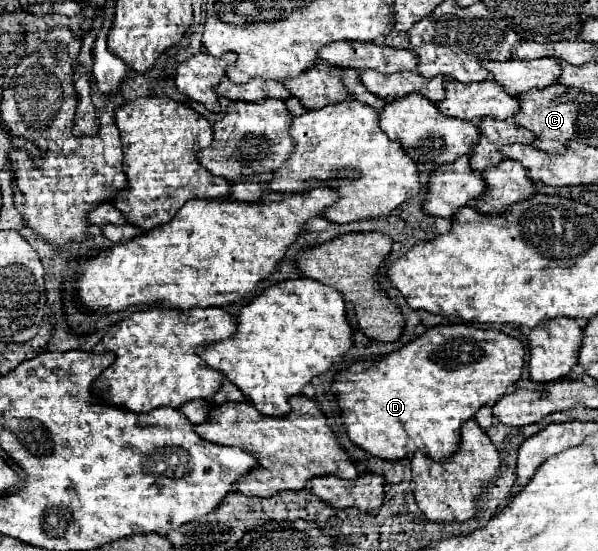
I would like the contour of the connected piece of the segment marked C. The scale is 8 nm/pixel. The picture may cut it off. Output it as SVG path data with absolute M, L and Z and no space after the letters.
M552 84L542 90L528 90L520 98L520 110L514 116L518 126L528 128L530 132L536 132L538 138L532 142L534 148L546 150L546 152L558 152L558 146L564 146L572 138L576 138L576 118L578 118L578 102L574 100L560 100L560 94L556 94L560 86Z

